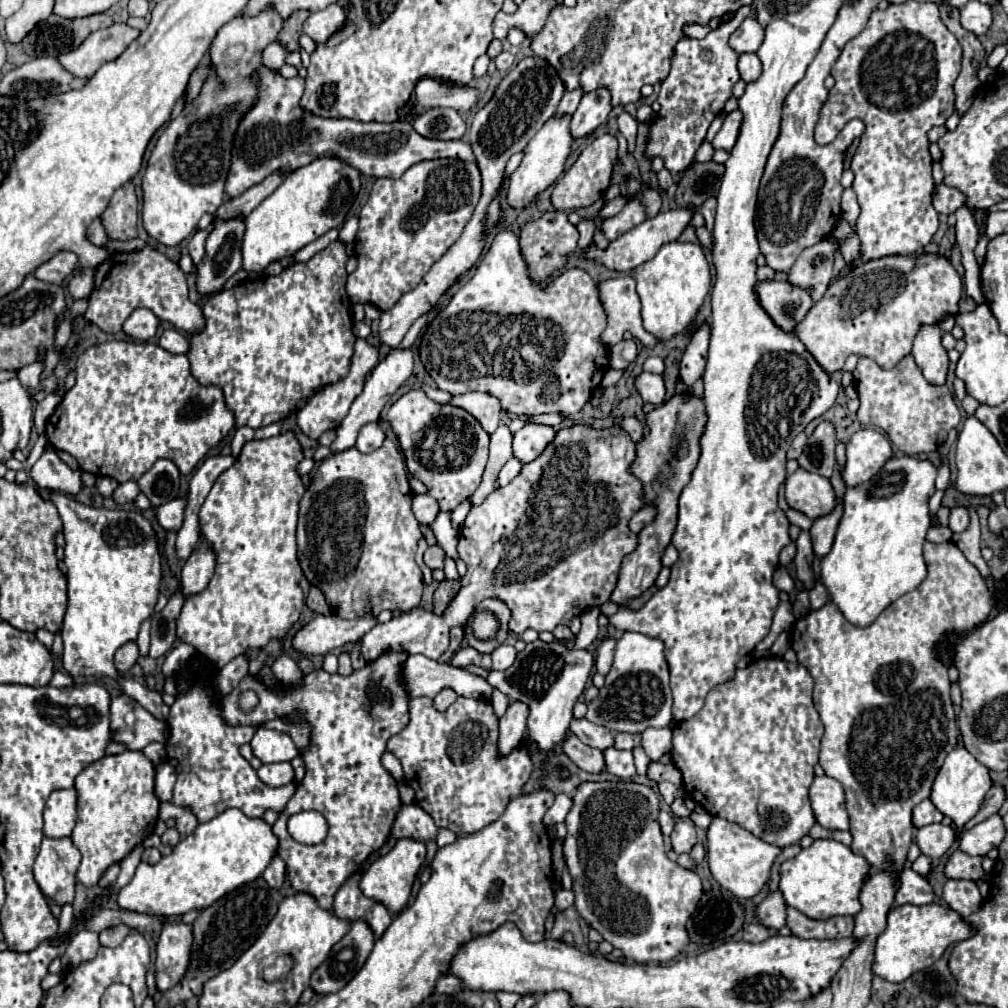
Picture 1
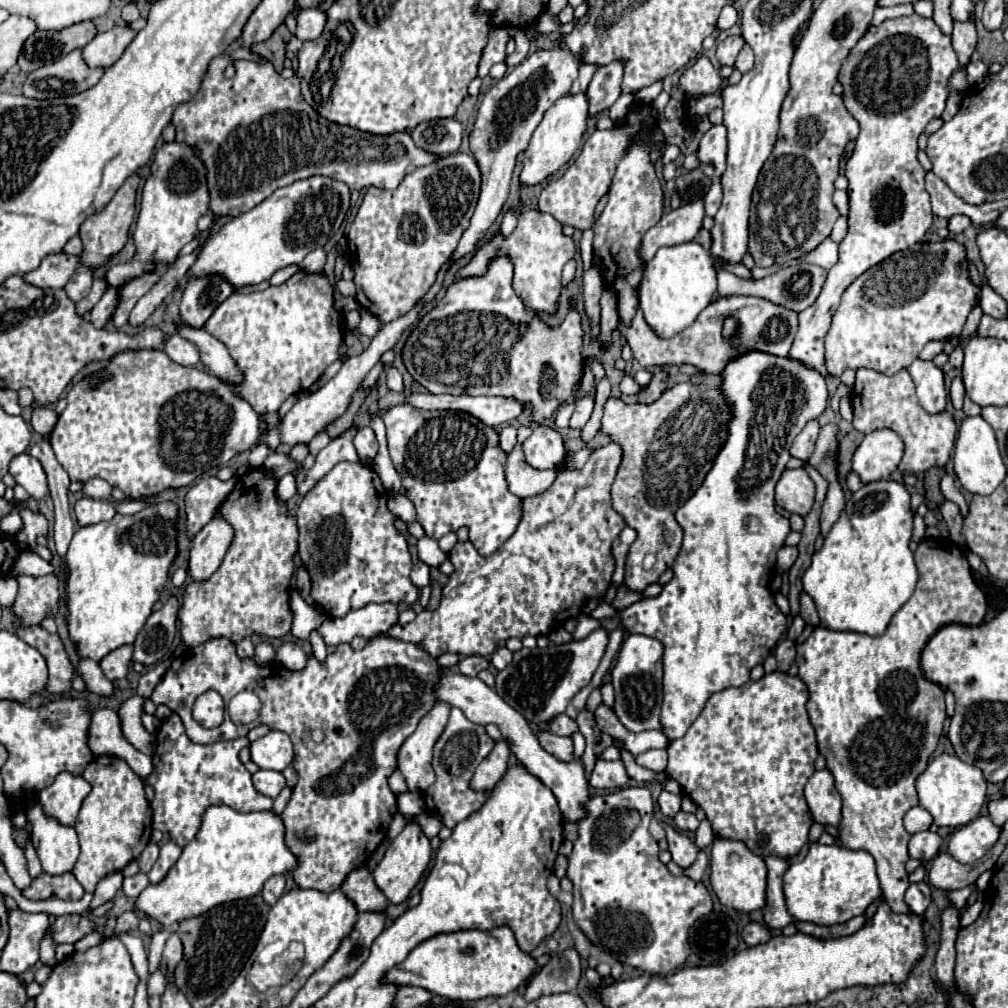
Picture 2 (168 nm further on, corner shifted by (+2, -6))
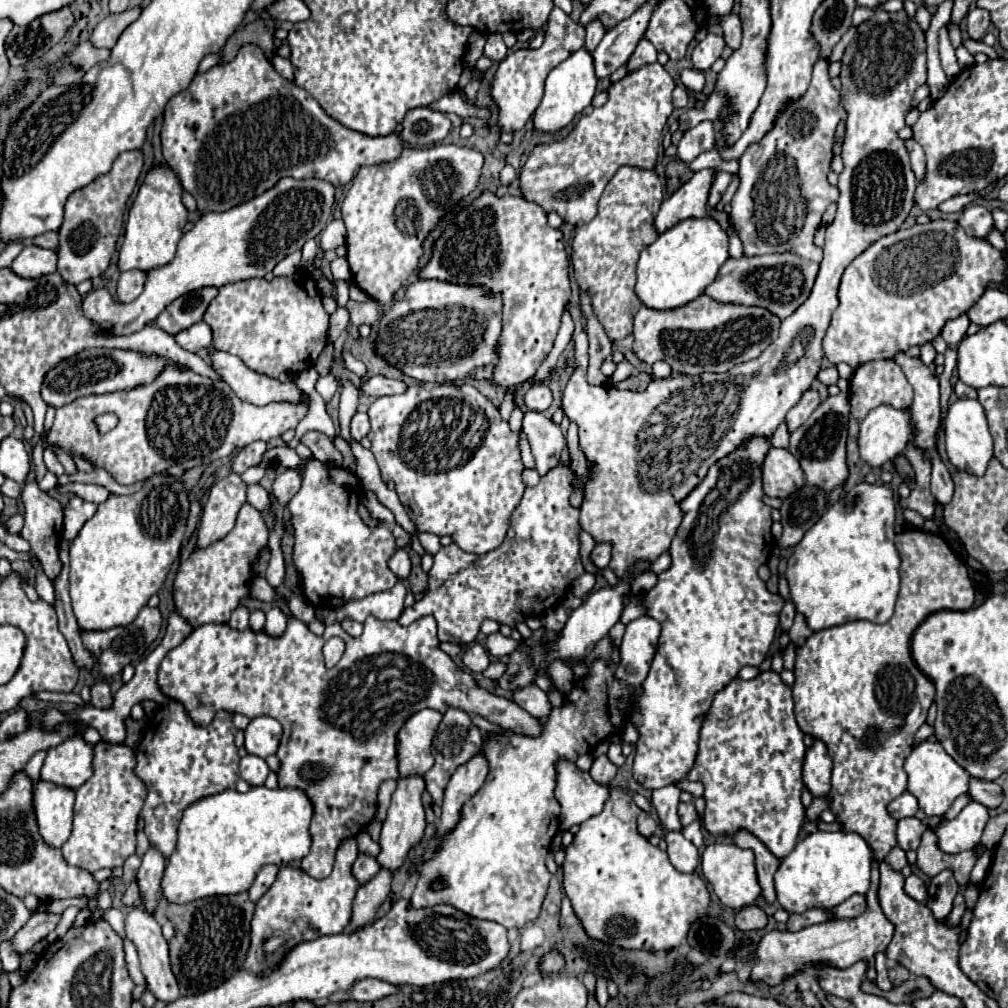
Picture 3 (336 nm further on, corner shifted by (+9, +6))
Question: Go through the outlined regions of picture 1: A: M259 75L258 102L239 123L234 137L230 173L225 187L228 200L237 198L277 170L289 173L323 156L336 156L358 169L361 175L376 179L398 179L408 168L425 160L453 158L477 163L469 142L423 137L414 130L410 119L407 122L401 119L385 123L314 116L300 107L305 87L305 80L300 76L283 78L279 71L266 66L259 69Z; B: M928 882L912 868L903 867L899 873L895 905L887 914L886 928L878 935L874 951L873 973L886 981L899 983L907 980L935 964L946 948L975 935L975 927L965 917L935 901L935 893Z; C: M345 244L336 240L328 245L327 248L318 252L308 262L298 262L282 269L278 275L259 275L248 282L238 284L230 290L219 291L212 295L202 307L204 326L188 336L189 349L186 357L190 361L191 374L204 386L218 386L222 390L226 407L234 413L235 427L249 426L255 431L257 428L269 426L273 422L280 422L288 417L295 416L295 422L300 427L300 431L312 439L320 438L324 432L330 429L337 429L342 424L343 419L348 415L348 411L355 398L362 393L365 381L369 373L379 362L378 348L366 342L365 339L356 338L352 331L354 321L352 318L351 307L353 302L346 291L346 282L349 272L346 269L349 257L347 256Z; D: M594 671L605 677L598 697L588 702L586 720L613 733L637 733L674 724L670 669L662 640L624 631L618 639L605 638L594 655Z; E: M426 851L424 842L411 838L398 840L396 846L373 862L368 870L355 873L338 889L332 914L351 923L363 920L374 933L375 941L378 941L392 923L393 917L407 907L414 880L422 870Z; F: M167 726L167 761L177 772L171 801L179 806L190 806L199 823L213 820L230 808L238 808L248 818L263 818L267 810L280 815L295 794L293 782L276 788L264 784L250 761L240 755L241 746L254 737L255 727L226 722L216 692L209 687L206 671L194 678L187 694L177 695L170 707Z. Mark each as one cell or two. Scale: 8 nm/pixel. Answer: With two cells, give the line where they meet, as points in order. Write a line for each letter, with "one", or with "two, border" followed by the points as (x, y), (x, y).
A: one
B: two, border (935, 902), (923, 905), (914, 905), (906, 902), (894, 906)
C: two, border (357, 339), (354, 342), (351, 362), (345, 376), (318, 389), (294, 414)
D: two, border (617, 641), (612, 663), (605, 677)
E: two, border (361, 872), (358, 881), (359, 889), (368, 898), (380, 902), (393, 916)
F: one

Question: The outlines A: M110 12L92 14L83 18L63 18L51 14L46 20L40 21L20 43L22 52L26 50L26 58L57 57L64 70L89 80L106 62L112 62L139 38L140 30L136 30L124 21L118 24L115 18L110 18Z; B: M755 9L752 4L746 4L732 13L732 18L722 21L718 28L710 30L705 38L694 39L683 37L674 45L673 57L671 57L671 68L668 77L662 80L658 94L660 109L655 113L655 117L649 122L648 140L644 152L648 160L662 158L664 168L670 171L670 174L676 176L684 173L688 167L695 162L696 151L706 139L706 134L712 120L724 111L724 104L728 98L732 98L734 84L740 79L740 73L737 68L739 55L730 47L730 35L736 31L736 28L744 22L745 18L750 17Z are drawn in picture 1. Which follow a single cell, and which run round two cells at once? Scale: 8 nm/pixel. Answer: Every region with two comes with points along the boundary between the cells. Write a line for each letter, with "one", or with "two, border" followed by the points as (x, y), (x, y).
A: two, border (114, 20), (108, 26), (102, 26), (92, 31), (76, 47), (56, 56)
B: one

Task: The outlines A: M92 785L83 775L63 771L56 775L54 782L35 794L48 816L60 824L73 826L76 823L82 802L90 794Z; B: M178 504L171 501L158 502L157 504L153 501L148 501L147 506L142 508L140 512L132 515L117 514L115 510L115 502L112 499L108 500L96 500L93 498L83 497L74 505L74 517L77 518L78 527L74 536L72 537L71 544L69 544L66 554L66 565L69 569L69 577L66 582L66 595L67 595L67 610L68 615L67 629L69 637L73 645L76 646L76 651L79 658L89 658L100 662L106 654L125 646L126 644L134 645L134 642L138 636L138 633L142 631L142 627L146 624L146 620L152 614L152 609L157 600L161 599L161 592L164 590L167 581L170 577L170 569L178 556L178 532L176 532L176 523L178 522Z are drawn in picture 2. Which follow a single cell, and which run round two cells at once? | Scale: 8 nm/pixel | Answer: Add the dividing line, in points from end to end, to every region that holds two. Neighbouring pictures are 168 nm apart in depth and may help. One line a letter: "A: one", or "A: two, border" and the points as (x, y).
A: one
B: two, border (116, 514), (108, 520), (78, 527)

